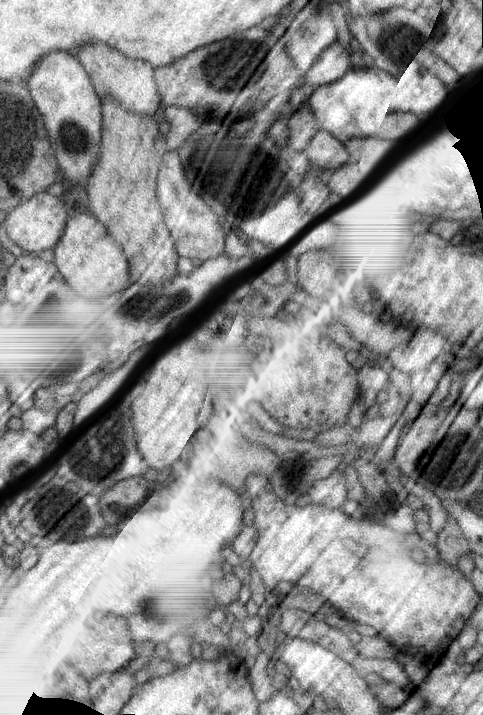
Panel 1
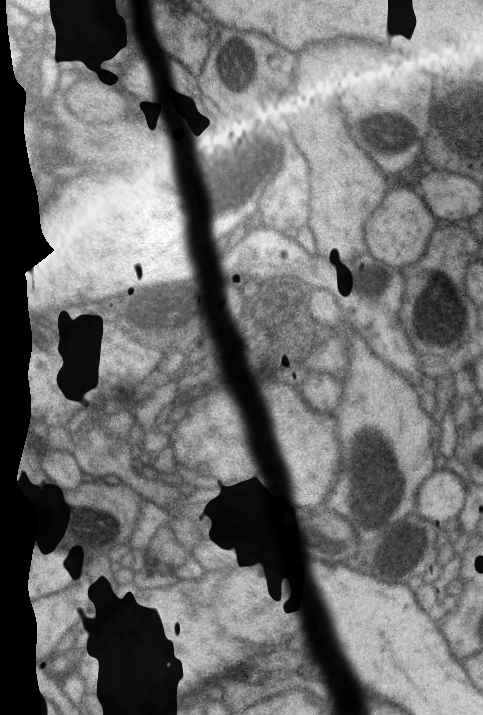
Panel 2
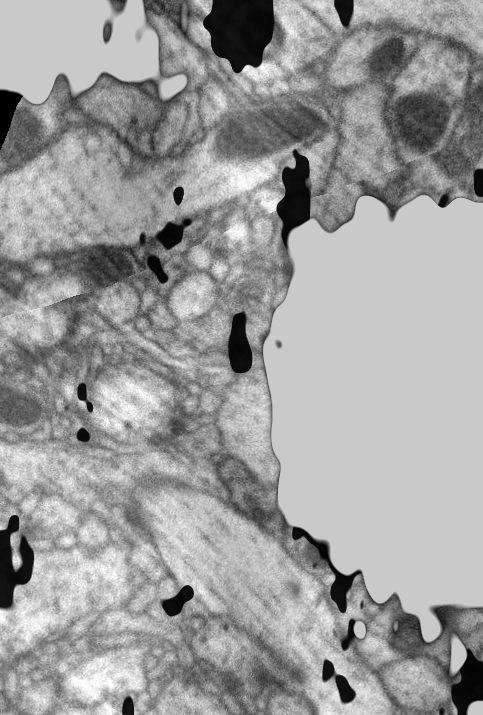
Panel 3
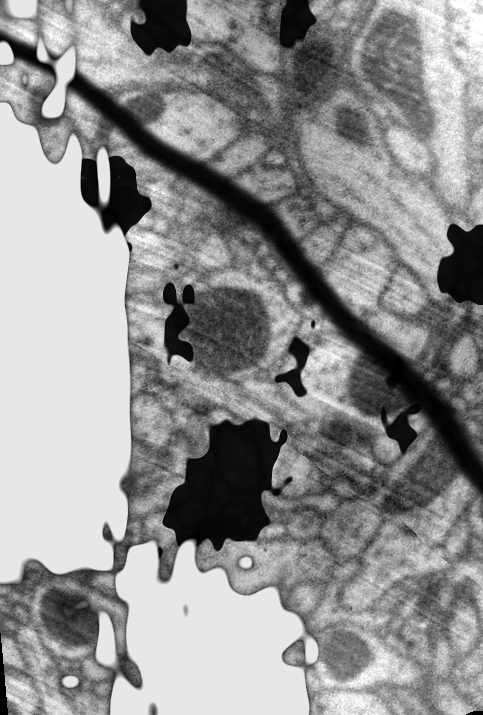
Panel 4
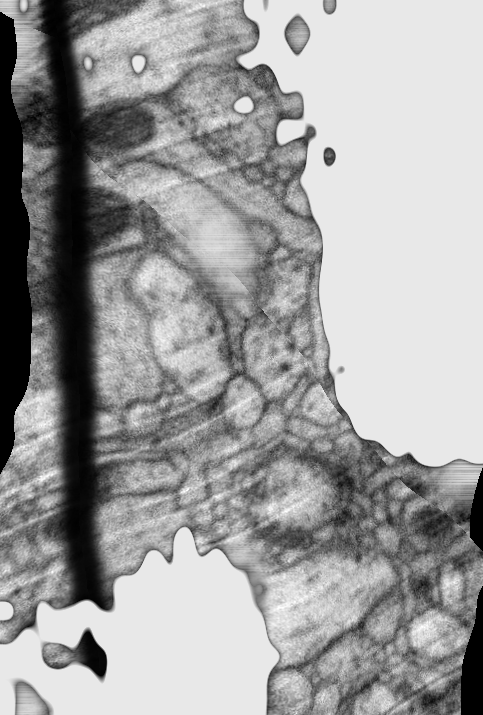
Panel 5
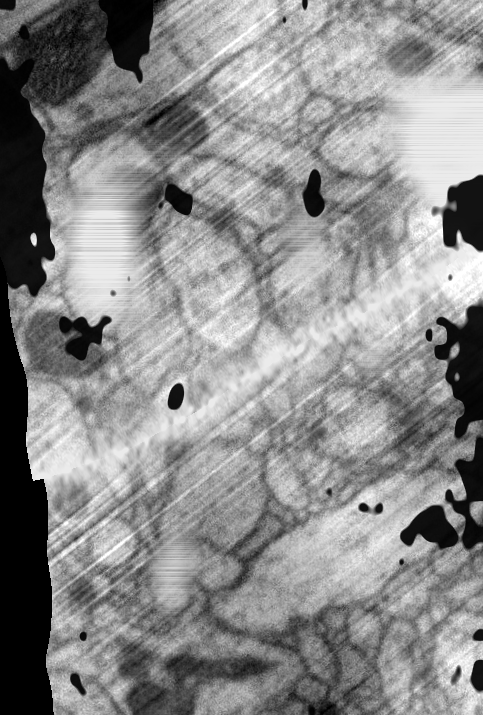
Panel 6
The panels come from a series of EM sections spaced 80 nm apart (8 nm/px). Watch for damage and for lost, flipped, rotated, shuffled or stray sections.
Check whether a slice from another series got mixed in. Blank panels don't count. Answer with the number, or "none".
4

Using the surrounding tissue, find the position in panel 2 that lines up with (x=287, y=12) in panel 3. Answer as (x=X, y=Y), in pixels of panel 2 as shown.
(x=250, y=36)

